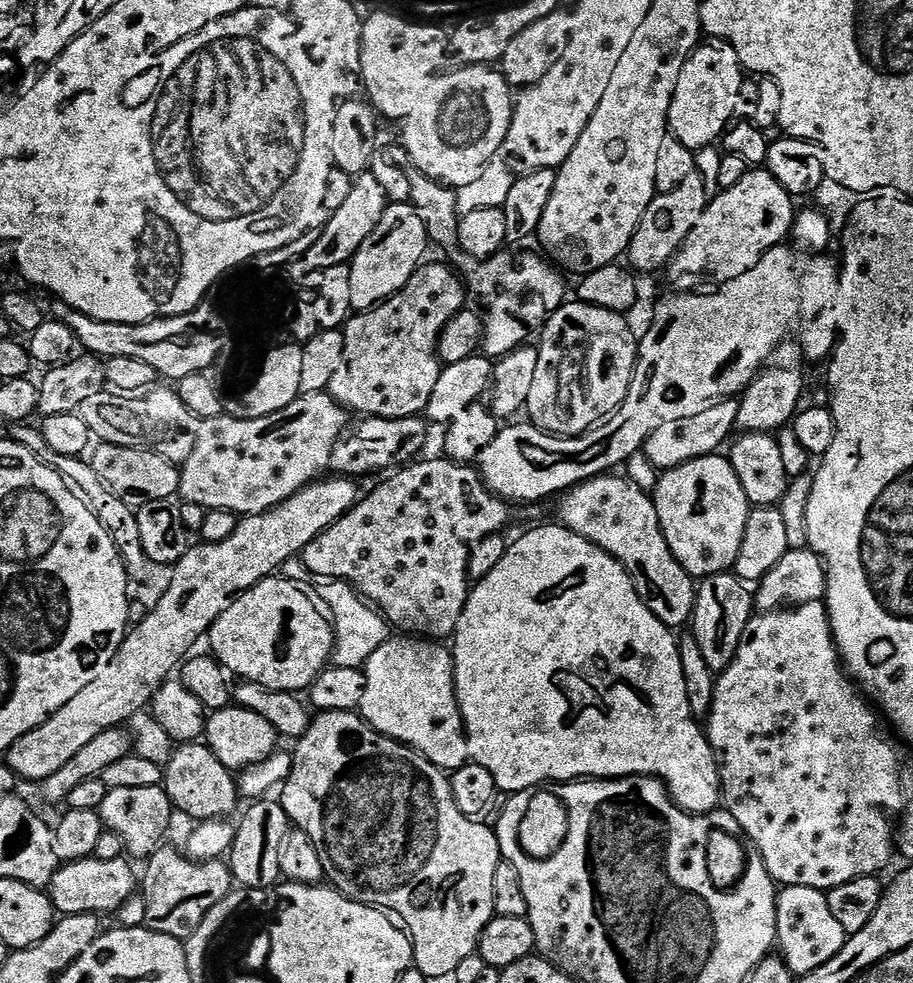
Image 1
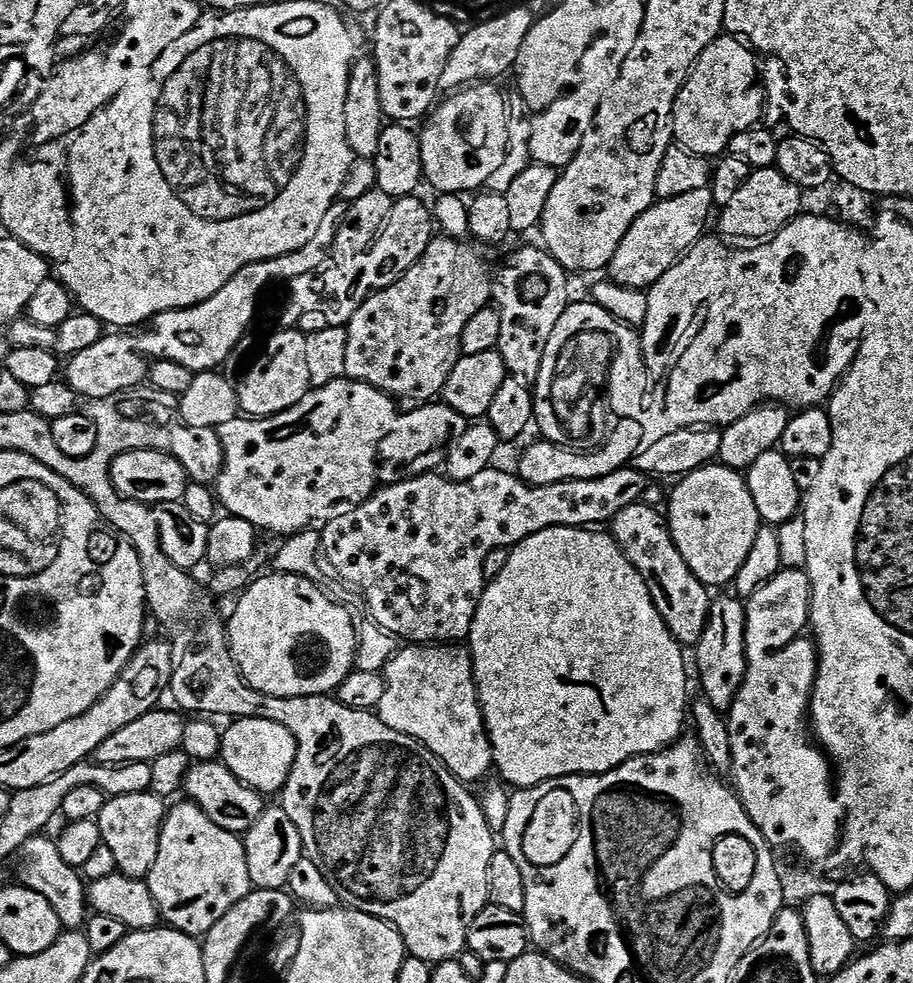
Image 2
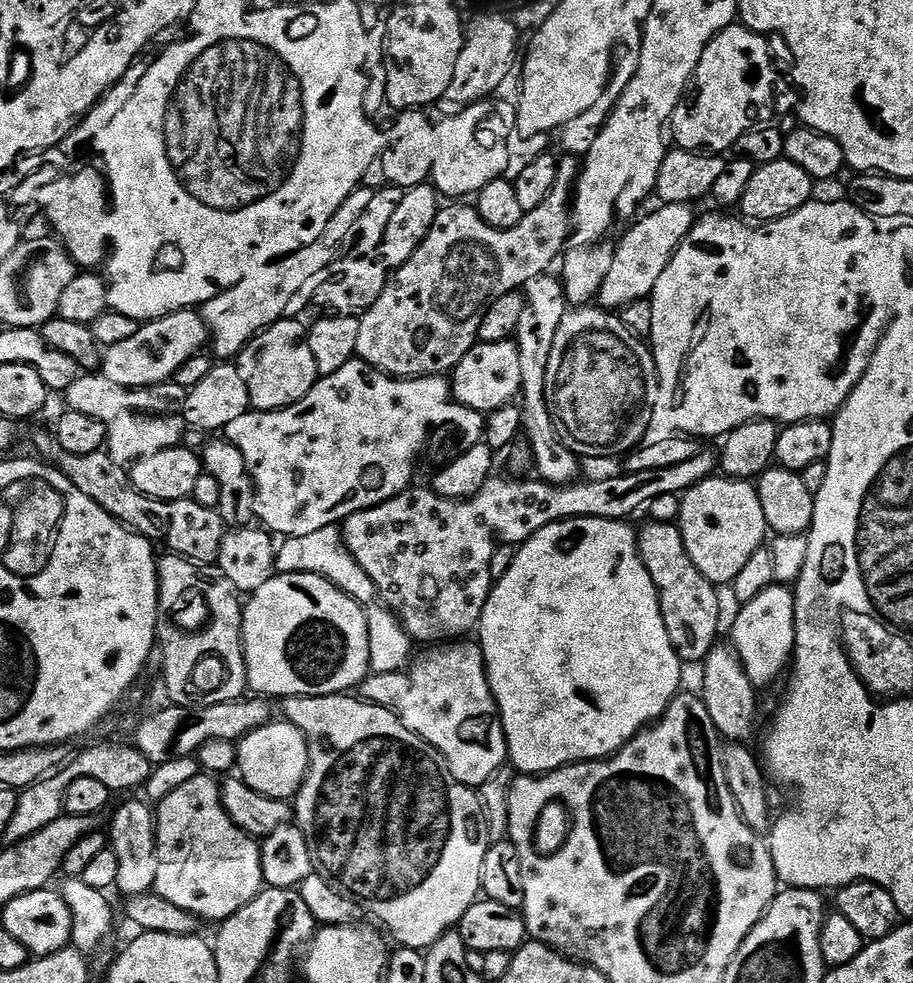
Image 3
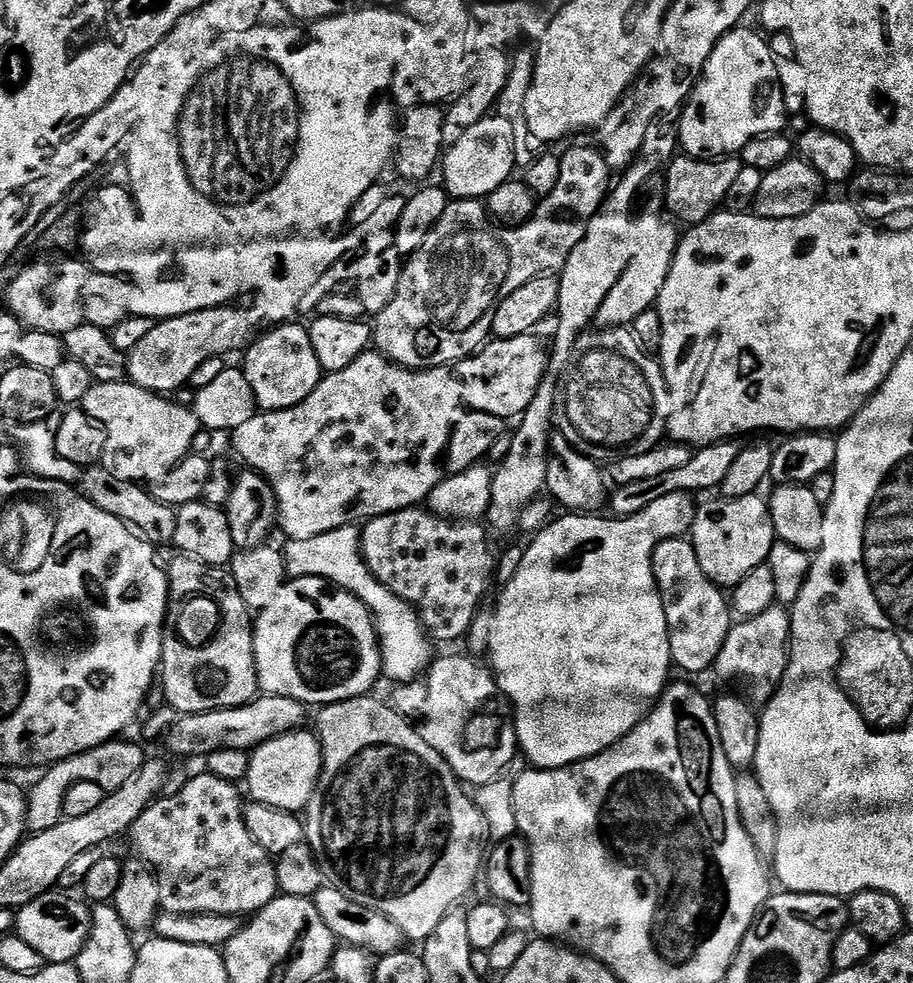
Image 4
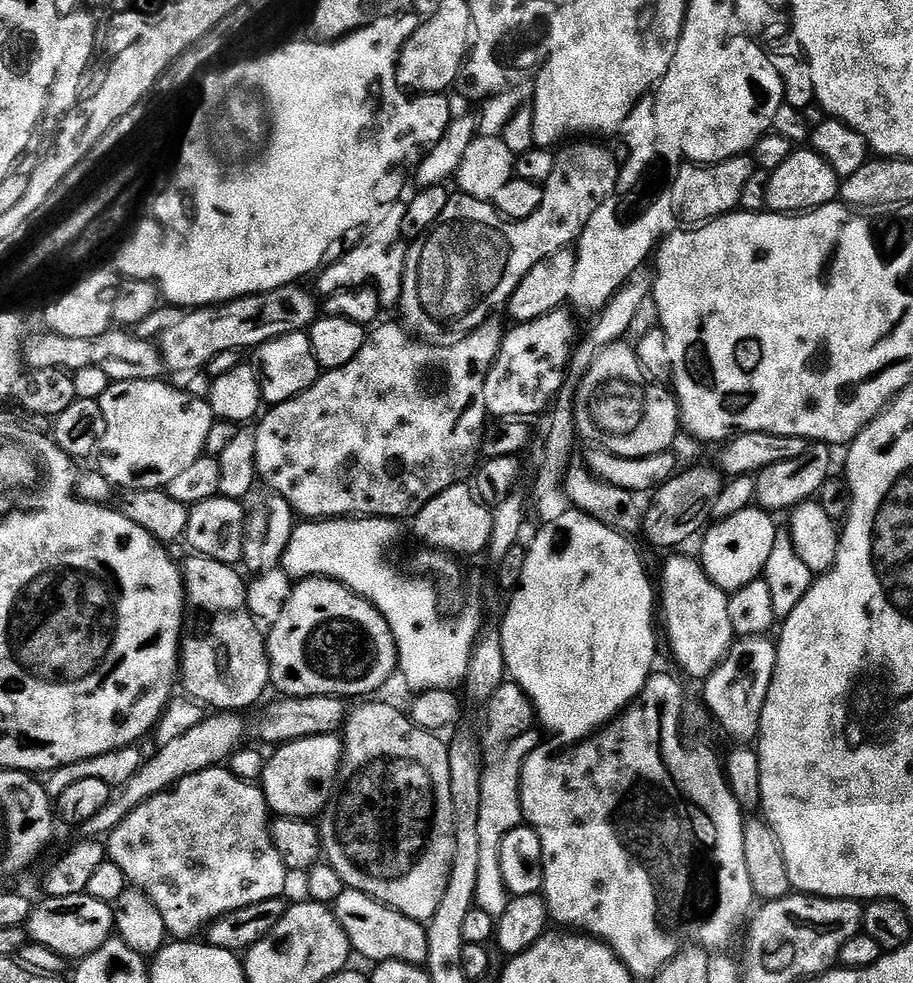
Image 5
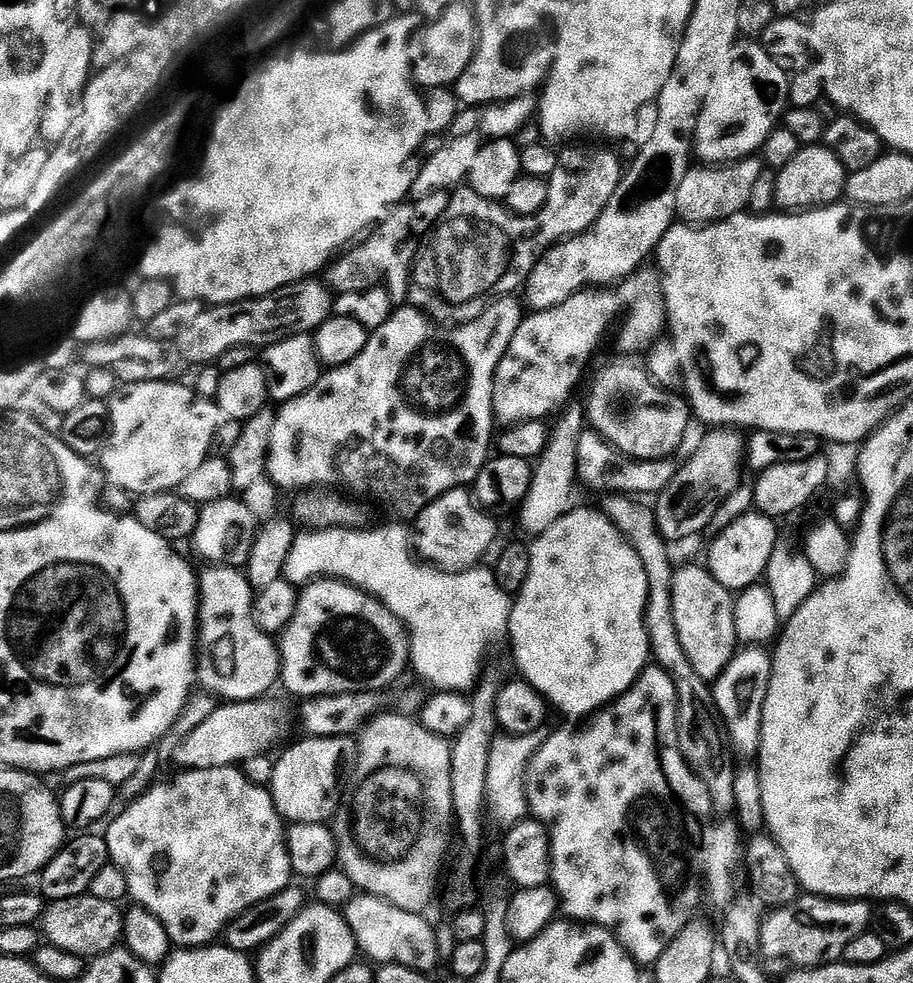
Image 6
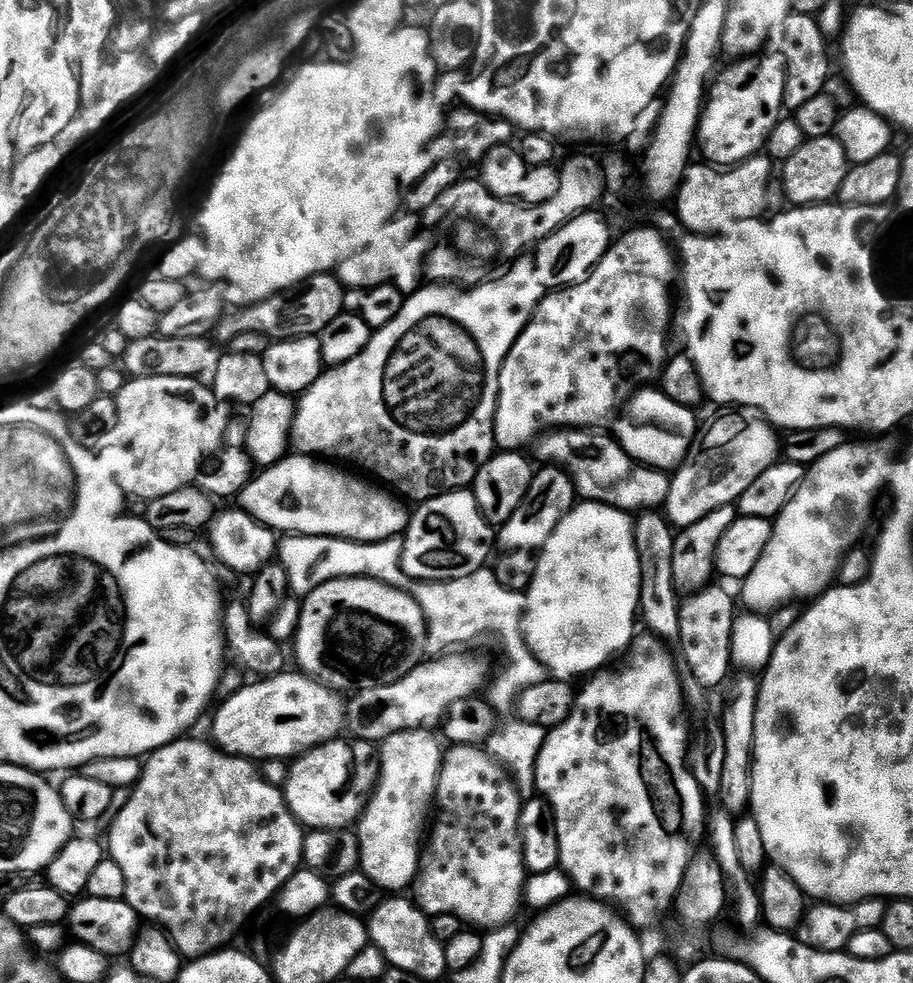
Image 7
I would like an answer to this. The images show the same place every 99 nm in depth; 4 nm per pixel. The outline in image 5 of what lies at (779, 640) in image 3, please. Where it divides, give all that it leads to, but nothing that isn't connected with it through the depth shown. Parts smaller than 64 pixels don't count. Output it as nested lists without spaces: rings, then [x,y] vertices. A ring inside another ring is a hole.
[[[771,635],[741,636],[728,649],[728,655],[703,681],[704,700],[716,720],[732,736],[752,742],[760,735],[760,719],[770,694],[770,682],[776,669],[776,640]]]

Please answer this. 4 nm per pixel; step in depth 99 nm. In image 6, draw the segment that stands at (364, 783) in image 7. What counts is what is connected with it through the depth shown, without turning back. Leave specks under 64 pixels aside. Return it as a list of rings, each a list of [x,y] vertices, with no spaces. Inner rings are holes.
[[[343,736],[304,738],[293,748],[285,747],[276,760],[270,791],[281,817],[292,824],[328,824],[341,811],[340,771],[348,751],[353,751],[351,739]]]

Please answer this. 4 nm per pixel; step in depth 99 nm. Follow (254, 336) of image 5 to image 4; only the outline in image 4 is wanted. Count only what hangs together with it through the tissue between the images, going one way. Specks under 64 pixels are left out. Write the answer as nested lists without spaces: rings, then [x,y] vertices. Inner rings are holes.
[[[236,307],[207,308],[181,316],[170,316],[167,319],[161,319],[159,322],[153,323],[150,334],[146,334],[146,338],[142,338],[142,342],[138,342],[138,346],[134,346],[131,352],[127,353],[127,379],[140,388],[145,388],[151,392],[176,394],[172,392],[178,391],[183,384],[187,385],[191,381],[194,370],[198,370],[198,366],[202,366],[202,362],[206,362],[215,356],[227,357],[228,352],[238,351],[237,353],[239,353],[241,350],[247,349],[254,333],[257,331],[257,329],[255,330],[256,320],[246,309]]]

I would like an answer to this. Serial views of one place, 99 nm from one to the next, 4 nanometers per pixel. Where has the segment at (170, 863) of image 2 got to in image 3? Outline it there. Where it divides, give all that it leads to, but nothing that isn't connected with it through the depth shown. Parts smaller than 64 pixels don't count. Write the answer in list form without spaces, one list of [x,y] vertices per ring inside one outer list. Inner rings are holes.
[[[199,774],[159,801],[154,812],[156,821],[156,856],[160,859],[155,895],[174,902],[182,910],[194,914],[201,921],[229,920],[234,913],[242,910],[265,887],[261,845],[248,833],[242,831],[226,814],[221,785],[212,774]]]

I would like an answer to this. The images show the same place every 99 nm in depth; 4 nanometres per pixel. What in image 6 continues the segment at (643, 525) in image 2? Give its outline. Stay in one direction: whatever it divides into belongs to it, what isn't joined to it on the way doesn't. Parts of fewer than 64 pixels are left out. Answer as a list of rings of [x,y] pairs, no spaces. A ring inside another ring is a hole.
[[[707,567],[675,569],[672,612],[685,656],[702,680],[714,682],[738,651],[734,630],[734,596],[712,577]]]

